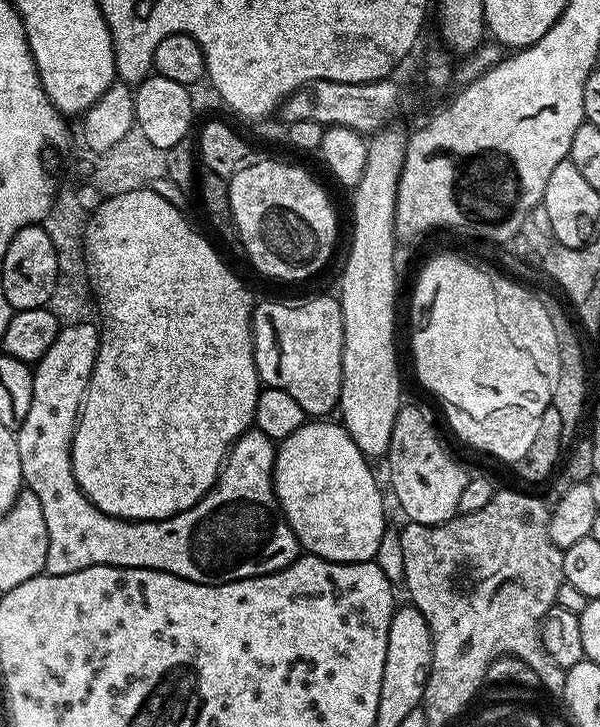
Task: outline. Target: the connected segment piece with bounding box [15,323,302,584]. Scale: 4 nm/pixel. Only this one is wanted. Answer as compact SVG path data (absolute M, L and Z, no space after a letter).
M95 323L63 325L58 338L54 338L54 346L50 346L50 350L46 350L46 354L42 354L42 358L34 365L30 414L26 414L22 426L15 429L24 484L27 491L38 494L38 502L42 502L42 514L46 517L46 534L50 534L44 572L50 576L61 576L74 574L90 566L149 568L199 584L225 584L265 576L296 561L302 549L296 541L294 530L280 511L276 503L276 491L272 489L277 445L269 436L255 430L243 432L232 443L216 483L197 504L190 506L190 510L182 510L165 520L120 520L117 516L108 516L98 510L85 498L72 469L72 439L99 348L100 329Z

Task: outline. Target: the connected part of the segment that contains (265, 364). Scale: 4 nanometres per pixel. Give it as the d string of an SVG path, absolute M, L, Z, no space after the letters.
M316 296L313 300L304 300L293 308L284 304L260 304L252 309L252 349L256 359L256 372L261 381L269 388L286 390L298 406L309 417L324 418L328 411L340 403L340 391L344 375L342 374L342 354L344 353L344 319L339 299L328 296Z

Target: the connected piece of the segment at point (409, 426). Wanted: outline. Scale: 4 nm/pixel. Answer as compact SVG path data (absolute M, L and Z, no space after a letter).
M401 407L394 418L386 463L392 492L411 523L441 524L457 515L458 497L466 487L470 472L444 449L435 426L422 409Z

